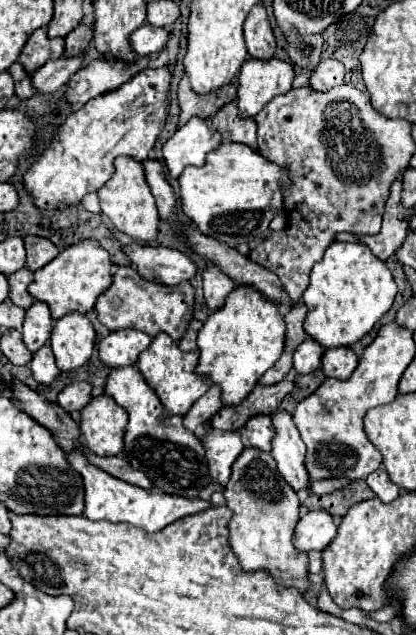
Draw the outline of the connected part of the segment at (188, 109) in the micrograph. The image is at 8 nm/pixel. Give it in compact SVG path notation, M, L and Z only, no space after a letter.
M185 74L179 82L179 106L181 106L181 116L179 116L179 126L189 122L191 116L201 116L209 118L213 110L219 110L225 102L235 100L237 86L229 82L227 86L221 86L217 90L211 90L207 94L197 94L193 92L189 84L189 76Z

